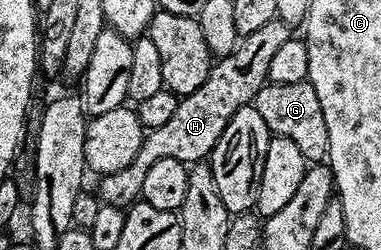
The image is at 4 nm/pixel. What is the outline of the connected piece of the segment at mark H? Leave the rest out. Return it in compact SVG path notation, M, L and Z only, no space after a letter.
M275 19L266 22L262 30L254 30L254 34L243 37L234 51L228 56L219 57L208 72L206 82L198 86L186 97L183 97L174 110L170 122L151 129L145 135L142 146L130 162L130 166L122 166L122 170L114 170L99 182L98 195L103 203L127 209L141 199L142 182L154 162L162 162L162 158L174 158L189 166L211 157L218 138L222 138L222 130L238 114L240 108L249 107L255 101L258 90L269 83L270 62L274 54L288 40L293 39L294 32L289 24Z

